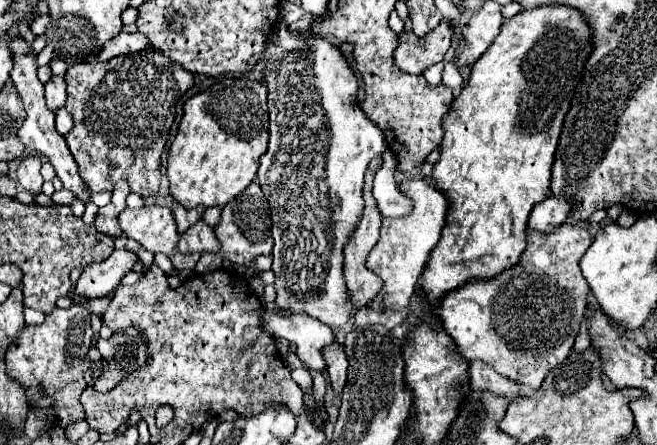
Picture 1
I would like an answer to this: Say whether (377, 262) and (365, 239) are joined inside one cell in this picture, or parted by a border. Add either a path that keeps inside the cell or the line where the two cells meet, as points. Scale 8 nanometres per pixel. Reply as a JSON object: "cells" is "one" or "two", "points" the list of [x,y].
{"cells":"two","points":[[359,309],[364,308],[369,301],[372,301],[382,287],[380,277],[370,272],[365,265],[370,250],[379,240],[382,218]]}

